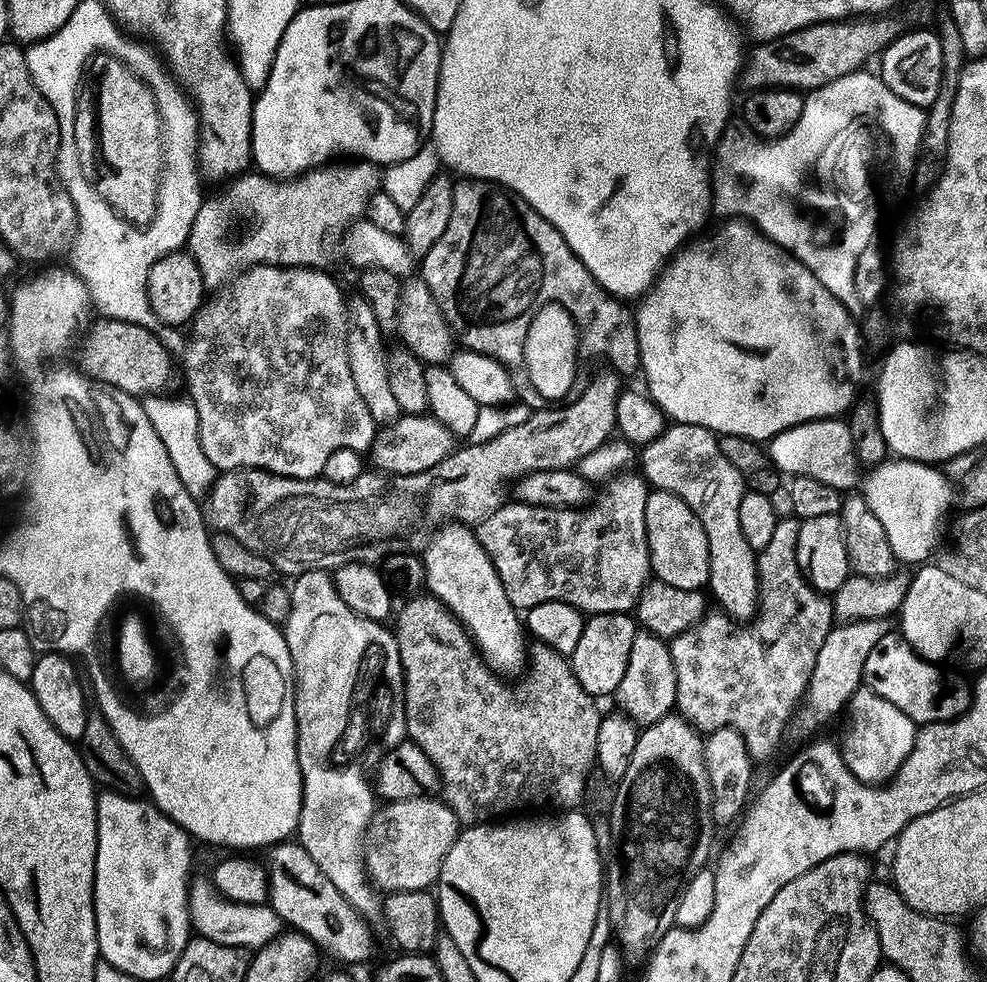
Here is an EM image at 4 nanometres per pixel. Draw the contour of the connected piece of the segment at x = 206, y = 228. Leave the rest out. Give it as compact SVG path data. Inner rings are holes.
M344 162L341 168L321 166L291 178L276 179L256 170L245 170L229 179L223 192L216 192L201 203L188 235L187 251L196 260L204 279L205 289L216 290L236 279L240 273L256 264L276 264L279 268L331 269L336 259L341 259L344 233L353 220L365 215L368 200L381 191L382 172L375 164ZM232 214L248 218L248 229L241 236L232 233L236 220Z

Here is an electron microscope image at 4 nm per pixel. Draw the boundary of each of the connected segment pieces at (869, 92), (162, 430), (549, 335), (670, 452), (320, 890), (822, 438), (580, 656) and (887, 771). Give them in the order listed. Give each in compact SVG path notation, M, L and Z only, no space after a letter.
M868 71L851 72L826 86L807 93L804 96L802 114L798 122L785 136L757 138L747 131L744 131L745 133L725 131L724 135L716 141L714 155L710 160L710 200L712 196L713 210L720 216L741 216L742 219L749 220L753 224L751 227L765 240L771 241L785 253L796 254L796 232L798 230L796 222L801 213L792 205L792 200L788 195L803 182L808 167L819 161L820 151L839 132L853 127L861 118L872 118L868 116L876 116L875 123L879 131L894 145L895 163L901 169L911 169L916 163L918 147L926 140L924 139L925 109L919 108L917 104L906 102L906 98L898 98L898 94L894 94L894 90L890 90L890 86L886 86L886 82L880 79L875 71Z
M157 394L143 397L144 413L150 420L150 426L154 426L154 434L158 434L158 438L162 440L162 446L166 448L166 454L170 456L170 462L178 478L182 478L182 486L186 486L190 495L204 498L216 481L218 470L212 465L210 458L206 458L206 450L202 450L198 434L198 410L194 410L191 399L183 395L172 395Z
M550 306L542 310L542 314L536 318L532 330L528 332L528 344L526 344L526 362L530 364L532 378L536 382L536 388L544 392L546 396L554 398L554 406L558 406L558 394L566 390L566 386L572 382L575 386L582 386L580 374L590 372L586 366L580 366L582 346L584 346L584 334L580 320L572 316L568 310L560 310L556 306Z
M672 422L665 427L662 435L643 445L639 452L641 468L639 471L649 485L655 491L669 492L682 498L682 502L686 502L686 506L690 506L690 510L698 514L698 522L702 522L702 530L706 530L706 542L710 550L710 570L706 588L710 596L712 591L713 598L721 604L717 605L733 621L751 621L758 611L760 584L756 581L757 553L746 542L745 536L742 535L742 525L738 523L738 505L742 502L746 485L740 471L730 466L730 462L726 462L726 454L722 454L717 433L702 426Z
M281 842L267 849L267 903L289 929L300 932L344 964L356 964L368 956L368 928L365 917L359 916L338 894L332 882L318 870L318 862L306 854L298 842Z
M843 419L811 420L782 430L767 441L766 455L771 467L785 477L809 476L818 478L818 482L826 482L826 486L834 486L841 490L855 489L852 487L856 484L858 461L850 430Z
M627 612L589 615L585 619L582 638L578 638L578 646L574 646L570 657L572 673L582 690L586 690L594 698L611 697L615 693L618 682L622 682L622 674L626 674L628 651L637 631L635 619Z
M863 686L857 688L854 695L849 698L846 705L847 716L848 725L844 728L844 737L838 740L840 757L844 759L844 765L850 770L850 774L854 774L854 778L858 778L864 784L887 784L892 775L900 769L902 762L906 762L916 741L917 724L906 714L902 714L902 710L894 706L894 702L886 702L886 698L874 694Z

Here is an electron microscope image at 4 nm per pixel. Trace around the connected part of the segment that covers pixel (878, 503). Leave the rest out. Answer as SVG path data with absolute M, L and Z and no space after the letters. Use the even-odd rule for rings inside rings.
M888 458L876 467L869 467L866 473L863 498L870 510L878 514L878 522L882 522L886 538L890 538L890 550L894 550L897 561L905 560L911 566L927 561L924 559L940 544L940 531L952 508L953 481L931 463L903 458Z

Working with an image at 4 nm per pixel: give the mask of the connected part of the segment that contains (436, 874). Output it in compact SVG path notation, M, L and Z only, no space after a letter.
M431 795L385 803L368 825L370 843L364 854L368 879L385 893L431 889L440 878L442 862L461 828L460 821L443 799Z

